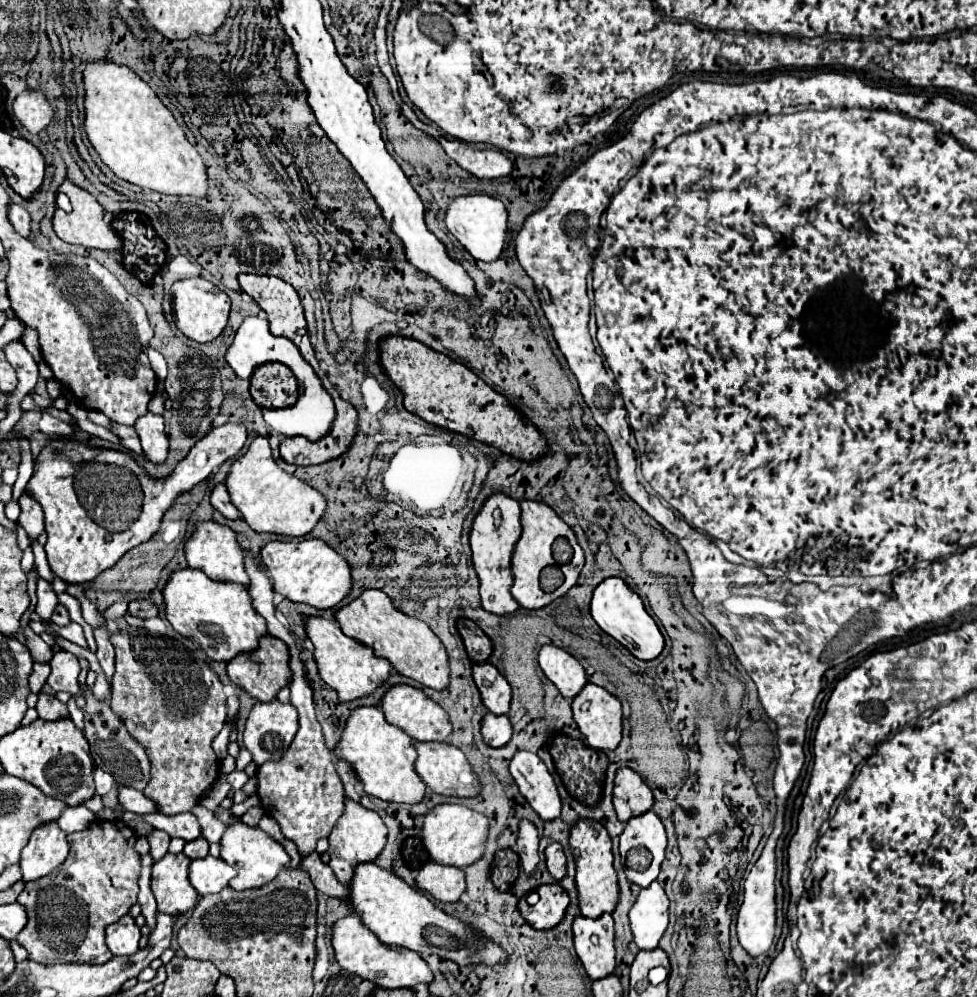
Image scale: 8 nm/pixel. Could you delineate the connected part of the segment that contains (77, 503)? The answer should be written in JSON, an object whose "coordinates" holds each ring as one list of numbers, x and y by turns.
{"coordinates":[[225,423,213,427,209,435,197,441,191,453,183,461,179,461,173,475,159,481,147,477,147,473,127,453,113,449,91,449,81,443,63,441,63,439,53,441,53,453,51,449,45,449,39,455,39,461,35,461,35,475,27,485,29,493,41,503,45,511,45,531,49,535,45,551,51,571,65,583,75,583,75,585,91,583,99,573,113,567,127,551,131,551,139,543,149,541,159,531,163,513,173,505,175,497,189,491,197,483,205,481,227,459,235,457,243,449,245,441,247,441,247,429,241,423]]}

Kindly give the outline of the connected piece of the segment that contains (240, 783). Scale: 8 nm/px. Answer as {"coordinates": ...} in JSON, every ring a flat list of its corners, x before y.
{"coordinates":[[234,770,229,774,219,774,218,781,227,781,233,790,241,789,248,781,249,776,244,771]]}

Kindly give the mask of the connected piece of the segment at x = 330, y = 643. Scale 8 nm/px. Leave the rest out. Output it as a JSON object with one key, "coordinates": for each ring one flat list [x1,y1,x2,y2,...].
{"coordinates":[[309,617,307,619,307,635,315,645,315,661,319,665,321,679,339,693,341,701,353,701,371,695,381,683,385,683,391,675,393,665,377,657,371,647,361,645,359,641,347,637,335,621,323,617]]}

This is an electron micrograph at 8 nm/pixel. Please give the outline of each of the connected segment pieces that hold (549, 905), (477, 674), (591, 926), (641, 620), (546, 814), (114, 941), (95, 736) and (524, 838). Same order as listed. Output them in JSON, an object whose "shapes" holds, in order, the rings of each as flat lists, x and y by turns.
{"shapes":[[[553,883,553,885,541,885,537,889,539,901,535,905,529,905,525,899,519,903,521,915,527,919,527,923,535,929,553,929,563,921,563,913,569,905,567,891]],[[475,663,473,679,481,691,485,707,495,715,509,713,511,703,511,687,501,671,491,663]],[[609,913,599,919,577,917,573,923,575,951,589,975,589,979,601,979,615,971,615,947,613,947,613,917]],[[609,577,597,585,597,589,593,593,593,601,591,601,591,615,607,635,617,639,637,659,651,661,661,655,661,651,665,647,665,639,663,639,659,627,653,621,653,617,645,611,641,597,635,591,631,591,623,579]],[[519,751,515,753,509,771,527,803,543,821,555,821,561,817,561,797,557,793,557,785,539,757,533,761,533,753]],[[123,915,107,927,107,947,113,955,133,955,139,951,141,929,131,915]],[[81,687,81,695,85,697,85,709,83,709,85,729,83,729,83,733,89,741,91,757,95,761,95,765,101,769,107,769,107,773,111,773,115,777,117,785,127,787,127,783,129,783,129,787,143,791,149,781,149,759,145,755,145,749,129,735,127,727,111,711,107,701,97,699,89,687]],[[523,819,519,827,519,839,517,839,517,855,521,859,521,869,527,877,531,877,537,871,539,865,539,835,531,821]]]}

